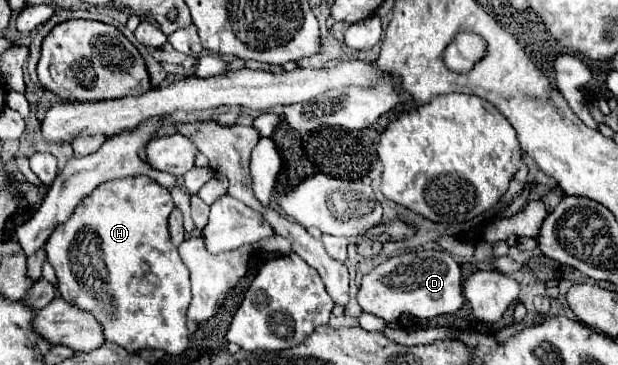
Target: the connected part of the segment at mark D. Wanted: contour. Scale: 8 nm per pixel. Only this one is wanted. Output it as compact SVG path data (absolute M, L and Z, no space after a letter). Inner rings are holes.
M410 251L390 257L366 273L360 281L358 303L364 313L376 315L388 323L400 315L432 319L456 313L462 307L462 273L458 263L444 251Z

